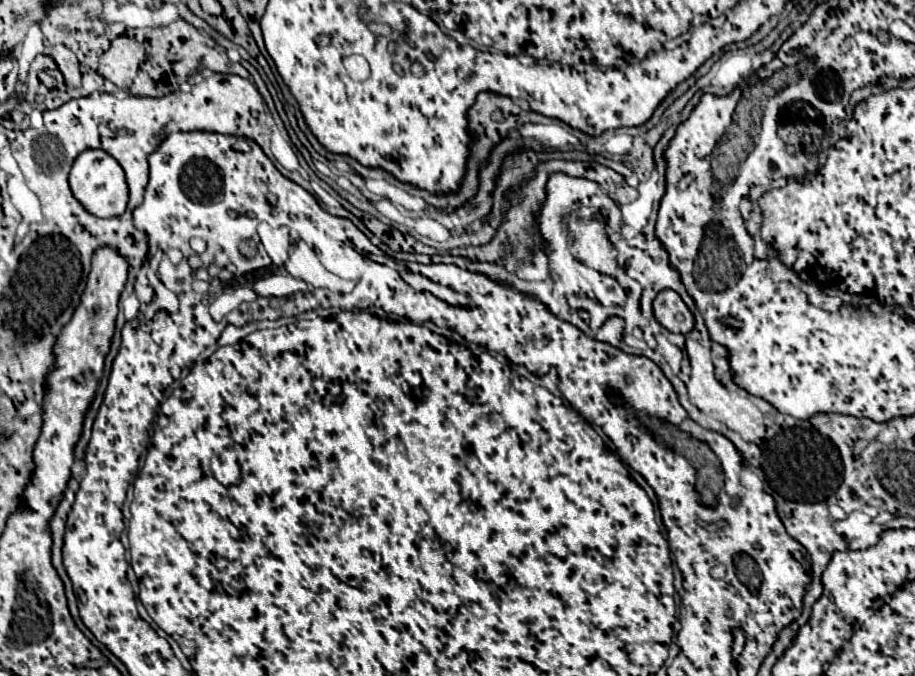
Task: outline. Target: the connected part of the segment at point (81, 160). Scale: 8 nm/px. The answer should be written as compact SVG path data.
M84 150L70 170L70 188L74 198L94 216L110 218L124 214L128 204L128 186L124 171L110 154L102 150Z

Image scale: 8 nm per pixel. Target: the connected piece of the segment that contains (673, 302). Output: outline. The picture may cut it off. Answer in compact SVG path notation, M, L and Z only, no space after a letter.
M662 290L654 302L654 318L674 334L686 334L694 328L694 316L674 290Z

